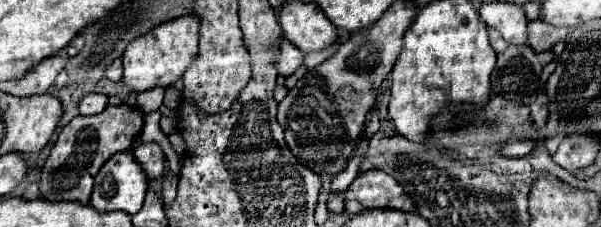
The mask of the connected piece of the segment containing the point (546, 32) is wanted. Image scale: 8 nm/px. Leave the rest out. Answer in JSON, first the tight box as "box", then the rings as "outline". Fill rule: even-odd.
{"box":[527,20,567,52],"outline":[[[539,20],[529,22],[527,26],[527,42],[535,52],[545,52],[551,50],[557,42],[567,38],[567,28],[553,28],[553,26],[545,26]]]}

